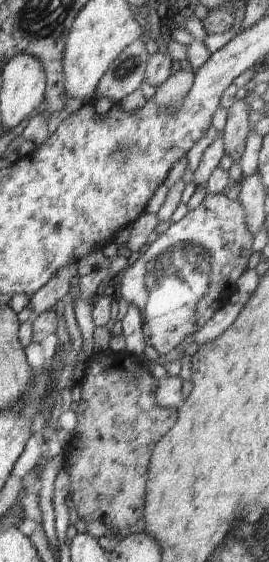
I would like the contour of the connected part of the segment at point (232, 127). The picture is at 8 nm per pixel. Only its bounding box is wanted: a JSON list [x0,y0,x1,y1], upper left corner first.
[223,99,251,163]

